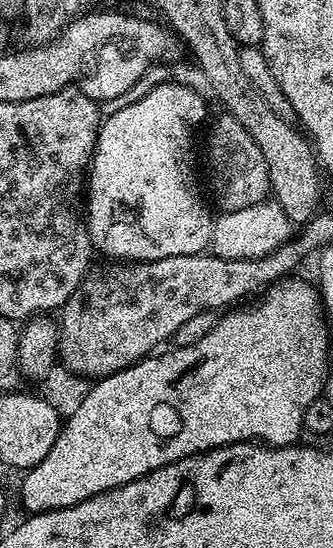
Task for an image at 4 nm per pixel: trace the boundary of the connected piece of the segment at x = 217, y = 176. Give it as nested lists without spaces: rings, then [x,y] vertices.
[[[221,113],[221,118],[211,119],[208,139],[204,142],[204,154],[208,157],[208,186],[216,197],[221,211],[241,210],[265,201],[272,185],[268,175],[268,165],[250,132],[238,124],[231,114]]]

